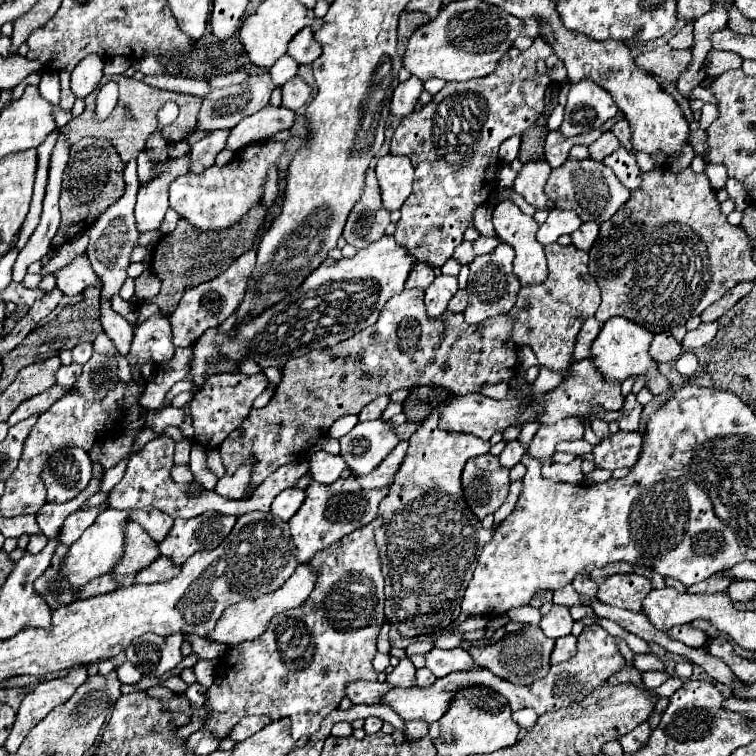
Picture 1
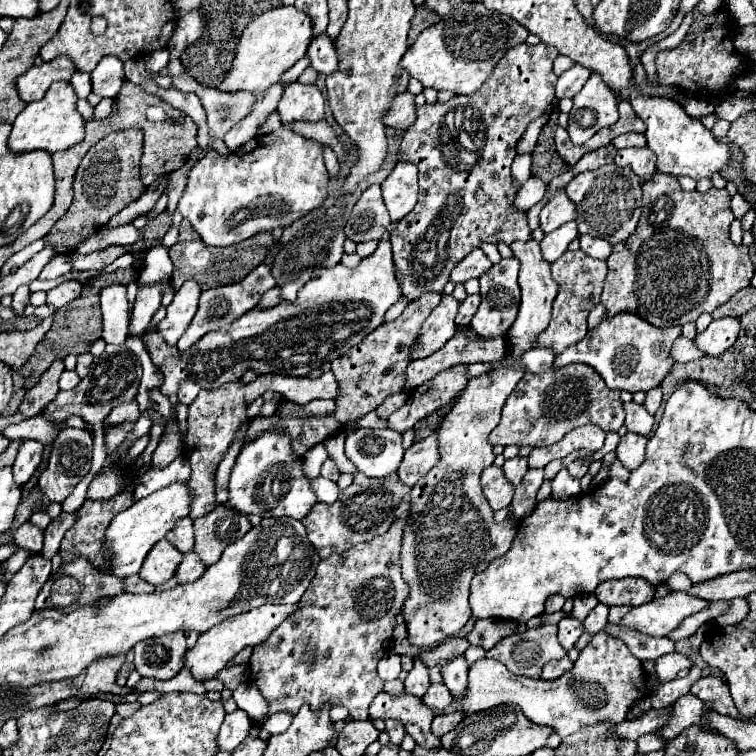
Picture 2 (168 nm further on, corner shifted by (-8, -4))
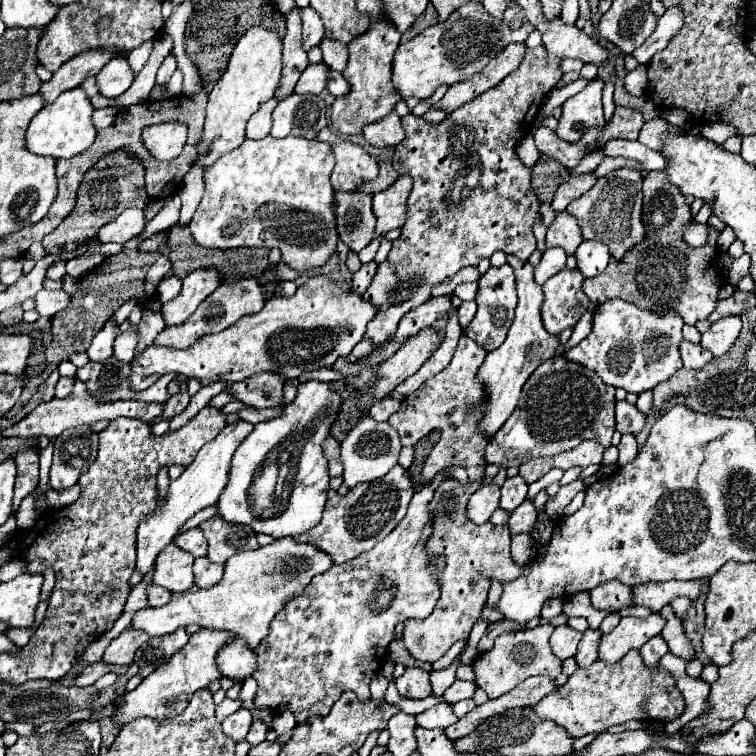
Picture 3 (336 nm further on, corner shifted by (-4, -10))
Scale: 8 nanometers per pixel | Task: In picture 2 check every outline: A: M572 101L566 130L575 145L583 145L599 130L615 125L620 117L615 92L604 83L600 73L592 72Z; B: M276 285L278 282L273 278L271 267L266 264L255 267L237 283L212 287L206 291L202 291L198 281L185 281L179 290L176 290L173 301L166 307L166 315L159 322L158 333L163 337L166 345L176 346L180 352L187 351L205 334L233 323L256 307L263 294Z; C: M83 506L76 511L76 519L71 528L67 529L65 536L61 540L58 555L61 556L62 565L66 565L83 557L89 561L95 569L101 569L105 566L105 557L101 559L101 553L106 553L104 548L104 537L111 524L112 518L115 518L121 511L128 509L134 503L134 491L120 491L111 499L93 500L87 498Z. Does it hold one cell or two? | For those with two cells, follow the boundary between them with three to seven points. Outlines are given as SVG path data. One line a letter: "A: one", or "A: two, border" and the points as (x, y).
A: one
B: two, border (202, 291), (197, 301), (197, 308), (185, 330), (176, 341), (176, 345)
C: one

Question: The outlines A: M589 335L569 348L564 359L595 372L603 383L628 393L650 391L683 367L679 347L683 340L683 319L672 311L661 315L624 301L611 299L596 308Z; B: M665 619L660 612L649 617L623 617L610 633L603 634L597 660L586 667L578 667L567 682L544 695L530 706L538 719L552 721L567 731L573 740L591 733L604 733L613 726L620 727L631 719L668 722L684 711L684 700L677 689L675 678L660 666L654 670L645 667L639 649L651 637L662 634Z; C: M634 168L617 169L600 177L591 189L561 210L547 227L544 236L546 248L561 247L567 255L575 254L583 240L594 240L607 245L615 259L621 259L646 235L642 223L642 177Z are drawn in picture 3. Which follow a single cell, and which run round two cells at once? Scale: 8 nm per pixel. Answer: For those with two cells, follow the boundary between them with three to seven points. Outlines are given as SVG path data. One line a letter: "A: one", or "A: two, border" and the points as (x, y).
A: one
B: two, border (638, 649), (631, 648), (612, 663), (598, 658)
C: two, border (566, 209), (576, 219), (579, 233), (584, 239)

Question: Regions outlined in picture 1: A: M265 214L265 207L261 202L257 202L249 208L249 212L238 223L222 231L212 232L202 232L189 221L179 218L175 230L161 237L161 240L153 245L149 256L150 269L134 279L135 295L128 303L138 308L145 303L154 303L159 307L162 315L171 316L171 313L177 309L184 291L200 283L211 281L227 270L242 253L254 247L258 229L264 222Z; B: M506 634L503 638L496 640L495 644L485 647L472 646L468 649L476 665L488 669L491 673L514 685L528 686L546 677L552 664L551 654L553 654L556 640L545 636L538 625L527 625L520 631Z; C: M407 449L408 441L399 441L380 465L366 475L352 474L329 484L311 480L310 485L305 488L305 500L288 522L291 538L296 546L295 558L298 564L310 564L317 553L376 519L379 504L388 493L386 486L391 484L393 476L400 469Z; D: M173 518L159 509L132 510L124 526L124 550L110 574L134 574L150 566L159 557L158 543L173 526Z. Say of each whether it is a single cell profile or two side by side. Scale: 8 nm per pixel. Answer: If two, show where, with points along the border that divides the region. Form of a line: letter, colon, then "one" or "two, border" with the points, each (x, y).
A: two, border (151, 269), (160, 281), (158, 292), (144, 299), (134, 296)
B: one
C: two, border (354, 474), (355, 481), (363, 489), (385, 488)
D: two, border (128, 522), (136, 522), (157, 544)

